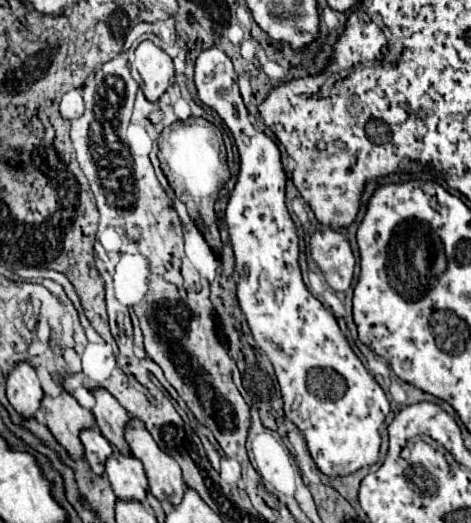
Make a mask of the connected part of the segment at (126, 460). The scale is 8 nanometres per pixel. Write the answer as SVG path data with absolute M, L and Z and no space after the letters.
M114 448L106 460L106 476L118 498L126 500L126 496L134 496L136 500L144 500L148 484L142 462L136 456L126 456Z

